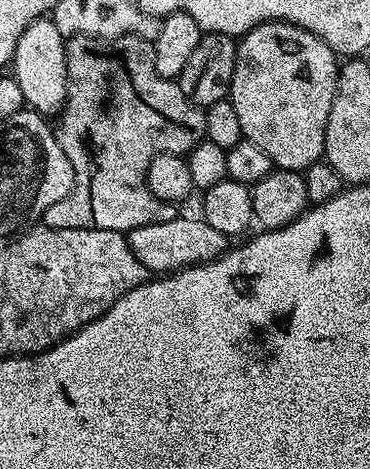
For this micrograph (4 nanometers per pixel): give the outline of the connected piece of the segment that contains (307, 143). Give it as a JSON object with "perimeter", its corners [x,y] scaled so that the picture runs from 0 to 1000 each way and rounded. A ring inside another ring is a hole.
{"perimeter":[[[711,47],[643,83],[619,213],[651,256],[657,292],[695,307],[757,362],[830,360],[873,337],[889,230],[919,134],[889,94],[778,47]]]}

